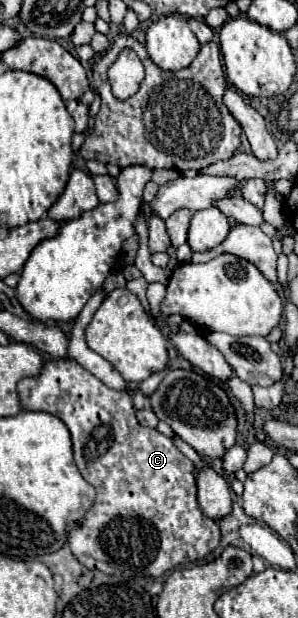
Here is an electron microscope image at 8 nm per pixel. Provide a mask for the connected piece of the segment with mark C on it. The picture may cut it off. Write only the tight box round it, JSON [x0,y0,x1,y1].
[17,359,221,577]

